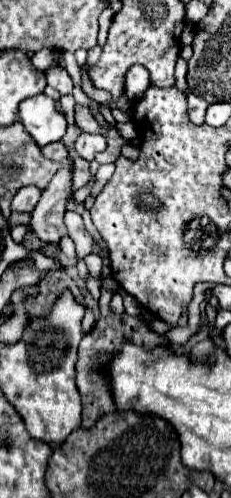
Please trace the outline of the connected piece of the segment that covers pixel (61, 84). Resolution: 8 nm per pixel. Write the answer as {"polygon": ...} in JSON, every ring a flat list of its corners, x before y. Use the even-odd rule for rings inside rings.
{"polygon":[[58,64,46,72,46,79,47,85,55,87,61,95,67,95,73,91,73,81,71,81,69,73]]}

